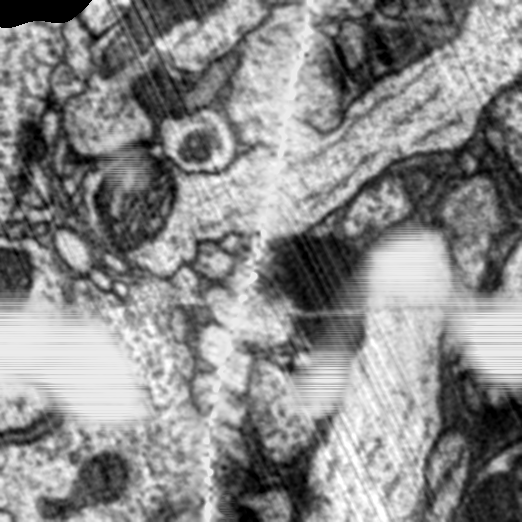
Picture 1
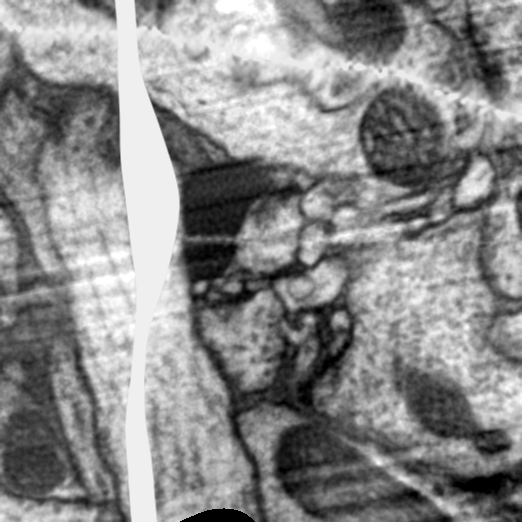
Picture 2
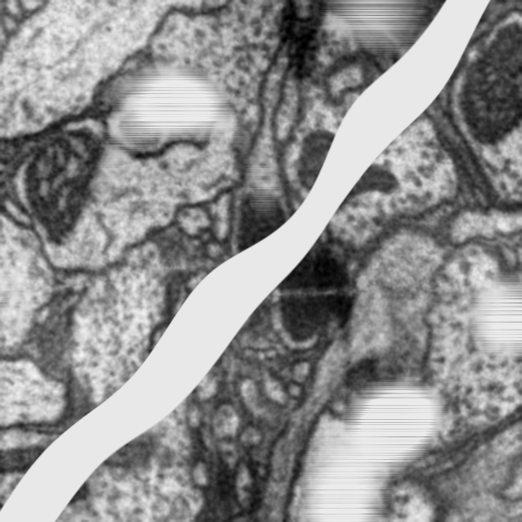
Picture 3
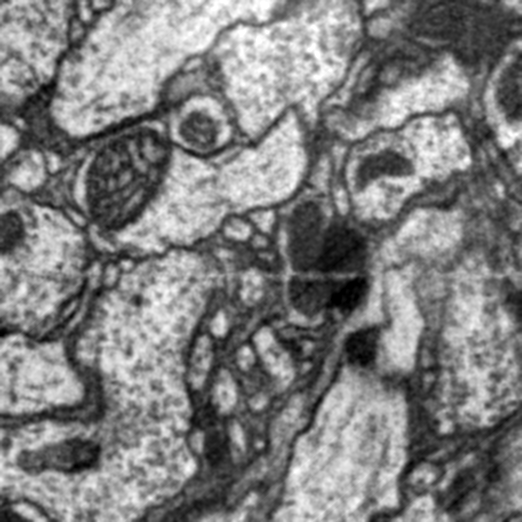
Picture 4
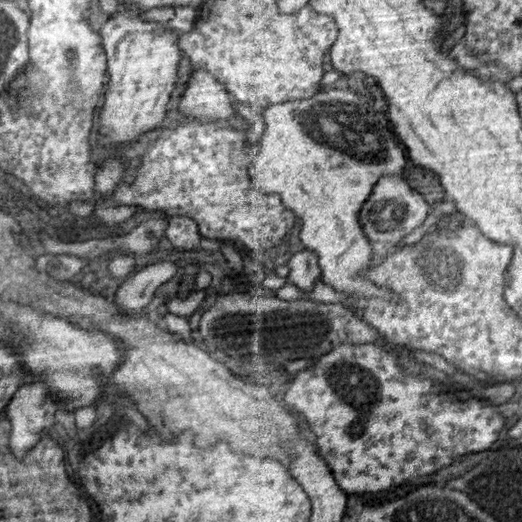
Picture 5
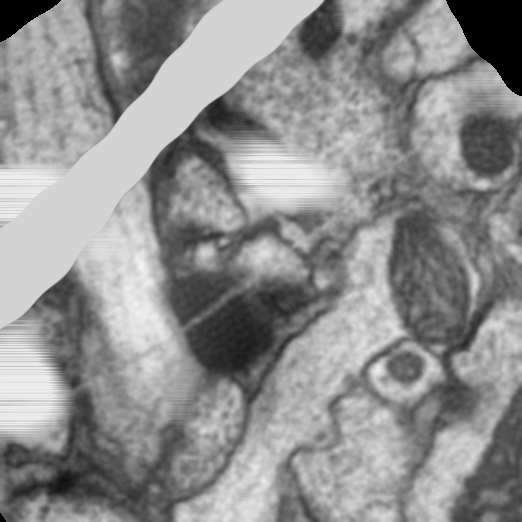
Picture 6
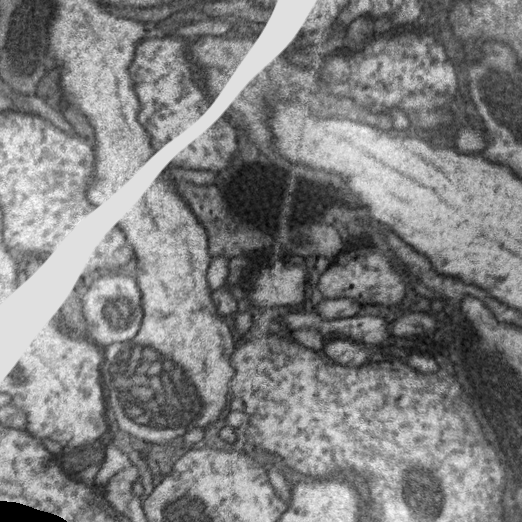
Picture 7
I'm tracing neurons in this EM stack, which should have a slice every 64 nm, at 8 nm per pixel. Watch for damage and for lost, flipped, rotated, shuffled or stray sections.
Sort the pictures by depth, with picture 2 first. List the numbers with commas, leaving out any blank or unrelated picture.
2, 1, 6, 7, 4, 3, 5

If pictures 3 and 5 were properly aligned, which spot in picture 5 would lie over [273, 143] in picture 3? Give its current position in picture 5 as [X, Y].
[377, 346]

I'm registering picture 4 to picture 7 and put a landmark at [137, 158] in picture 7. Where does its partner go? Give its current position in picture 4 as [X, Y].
[340, 140]

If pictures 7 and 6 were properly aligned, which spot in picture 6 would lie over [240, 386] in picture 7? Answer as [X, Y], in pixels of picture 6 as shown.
[361, 207]

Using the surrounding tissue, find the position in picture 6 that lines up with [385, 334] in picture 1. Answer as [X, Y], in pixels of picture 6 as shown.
[155, 321]

